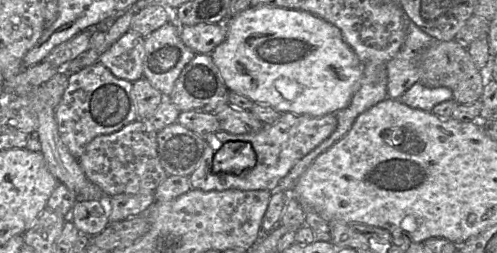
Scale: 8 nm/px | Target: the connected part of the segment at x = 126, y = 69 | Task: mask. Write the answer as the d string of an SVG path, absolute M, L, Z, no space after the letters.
M129 30L99 56L98 62L109 69L113 75L131 83L143 77L145 37Z

